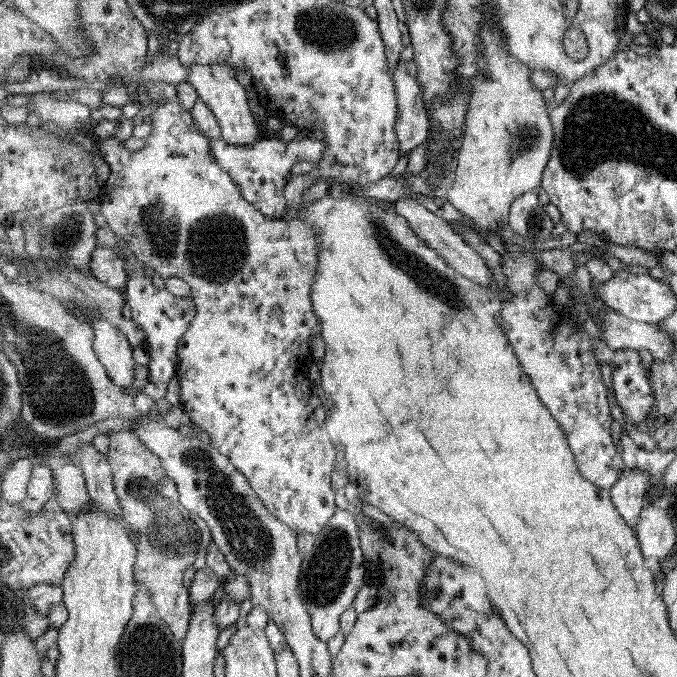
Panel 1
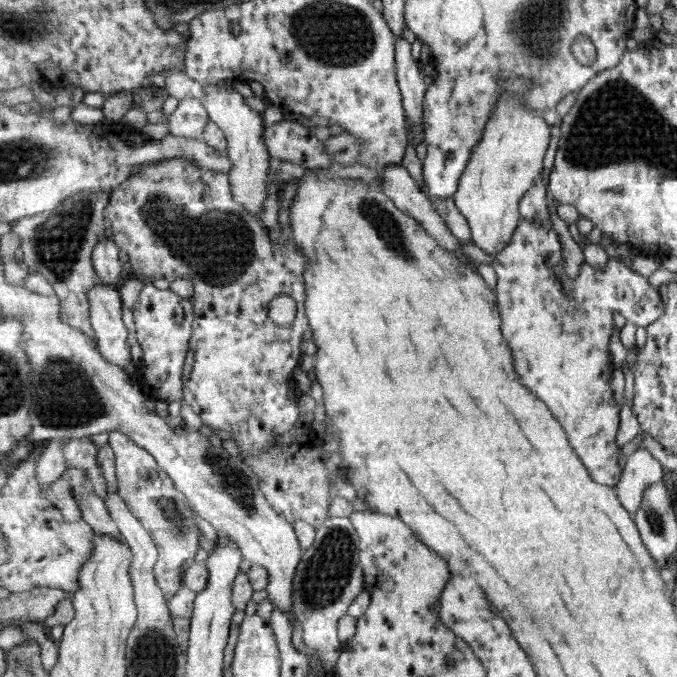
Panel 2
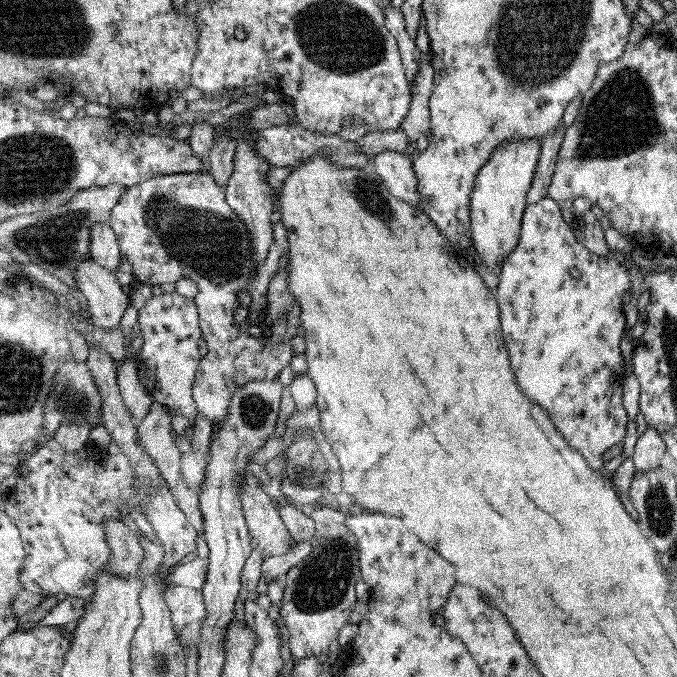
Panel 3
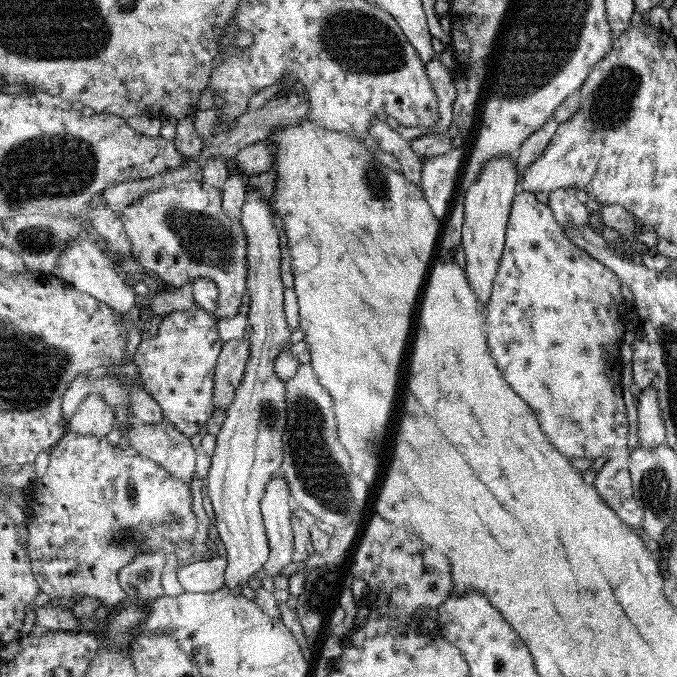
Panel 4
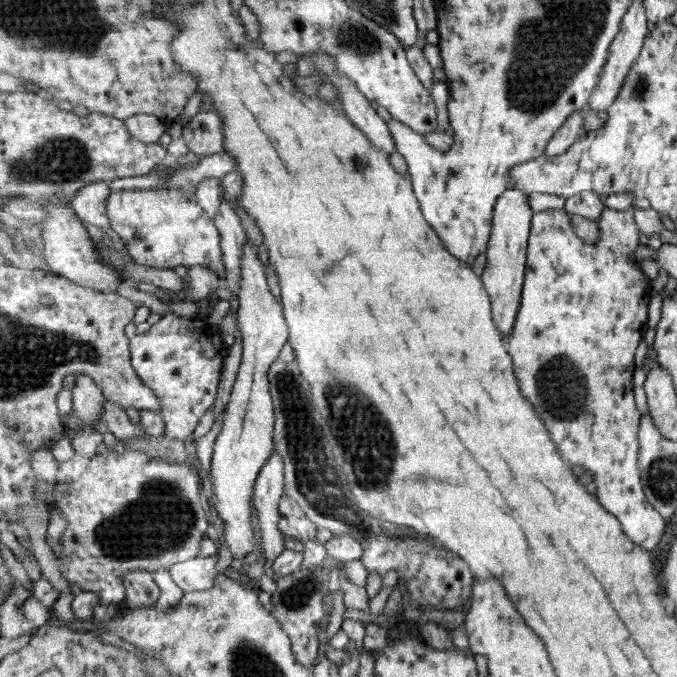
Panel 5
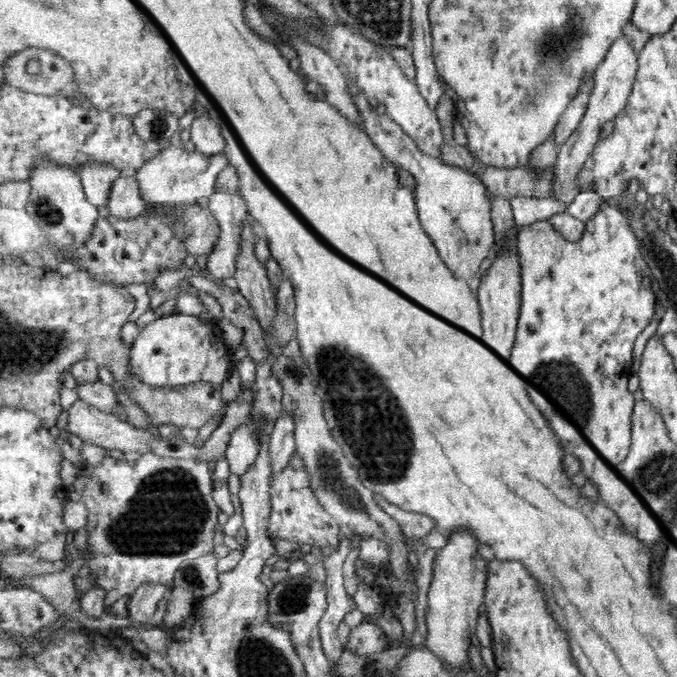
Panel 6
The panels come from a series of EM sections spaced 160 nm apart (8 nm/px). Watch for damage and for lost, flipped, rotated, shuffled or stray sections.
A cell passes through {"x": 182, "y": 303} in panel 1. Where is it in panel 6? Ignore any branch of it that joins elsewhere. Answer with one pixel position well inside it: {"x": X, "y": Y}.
{"x": 178, "y": 350}

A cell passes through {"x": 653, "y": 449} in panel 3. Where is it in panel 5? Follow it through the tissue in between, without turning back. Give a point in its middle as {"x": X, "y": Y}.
{"x": 663, "y": 404}

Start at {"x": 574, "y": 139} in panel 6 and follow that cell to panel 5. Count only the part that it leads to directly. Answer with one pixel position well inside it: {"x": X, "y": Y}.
{"x": 624, "y": 53}

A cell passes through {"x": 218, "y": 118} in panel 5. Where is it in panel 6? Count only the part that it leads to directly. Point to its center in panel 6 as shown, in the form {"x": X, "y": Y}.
{"x": 207, "y": 134}

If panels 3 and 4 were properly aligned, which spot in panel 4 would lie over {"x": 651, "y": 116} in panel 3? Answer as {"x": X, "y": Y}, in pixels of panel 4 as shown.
{"x": 638, "y": 112}

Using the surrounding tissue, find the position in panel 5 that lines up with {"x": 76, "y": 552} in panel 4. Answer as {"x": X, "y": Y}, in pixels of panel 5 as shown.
{"x": 68, "y": 550}

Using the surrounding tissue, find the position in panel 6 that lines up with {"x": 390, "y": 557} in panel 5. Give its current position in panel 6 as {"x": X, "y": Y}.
{"x": 396, "y": 551}

